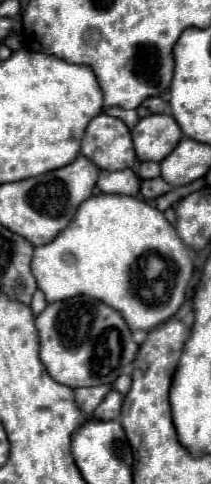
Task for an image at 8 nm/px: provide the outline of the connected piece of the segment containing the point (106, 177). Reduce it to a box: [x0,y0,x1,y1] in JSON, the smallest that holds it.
[98,168,142,196]

